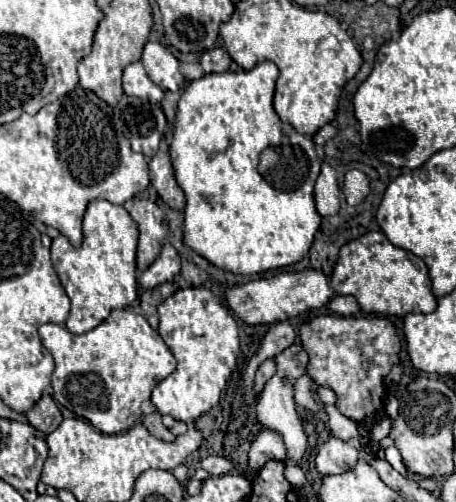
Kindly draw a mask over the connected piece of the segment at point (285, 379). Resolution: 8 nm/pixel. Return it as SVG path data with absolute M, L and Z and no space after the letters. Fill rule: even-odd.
M299 342L291 344L289 348L285 348L283 352L279 352L275 358L277 364L277 372L273 374L273 378L265 384L263 392L257 398L257 422L263 428L273 428L283 436L285 448L287 448L287 462L289 464L297 464L307 448L307 438L303 432L303 426L299 422L299 416L295 412L295 400L293 400L293 386L297 382L297 378L301 378L305 374L307 368L307 352L301 348Z

